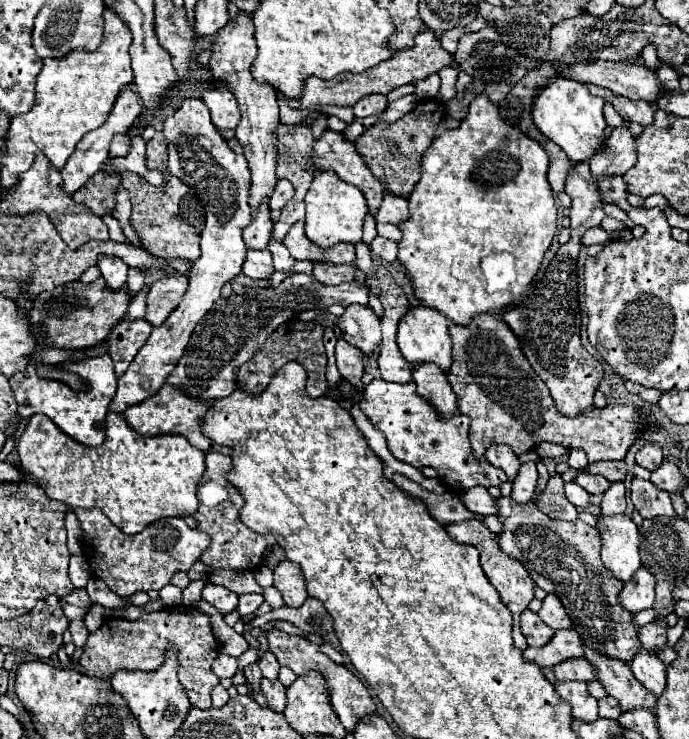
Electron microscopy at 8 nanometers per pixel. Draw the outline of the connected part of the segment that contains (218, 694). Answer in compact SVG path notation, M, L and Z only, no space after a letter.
M217 684L217 686L213 688L211 698L213 698L213 706L215 706L215 708L223 708L223 706L229 702L229 694L227 694L227 690L225 690L221 684Z

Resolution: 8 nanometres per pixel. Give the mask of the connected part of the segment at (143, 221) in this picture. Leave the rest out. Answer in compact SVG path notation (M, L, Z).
M161 132L153 136L151 142L147 142L147 166L159 170L165 176L165 186L157 188L145 182L135 172L123 174L123 188L131 196L131 224L135 232L139 234L143 248L147 248L151 254L159 258L181 258L187 262L195 262L199 258L199 234L205 226L205 212L197 196L189 186L185 186L181 180L173 180L167 174L167 142Z

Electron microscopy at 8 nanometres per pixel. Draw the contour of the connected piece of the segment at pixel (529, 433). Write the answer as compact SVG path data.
M479 314L467 326L451 324L449 334L453 340L453 366L447 378L459 398L459 412L471 418L469 440L475 458L485 456L491 444L507 444L521 456L539 442L555 442L565 448L585 450L589 462L623 460L637 436L637 428L643 428L633 406L605 406L575 420L563 418L555 410L545 382L527 362L515 332L493 314Z

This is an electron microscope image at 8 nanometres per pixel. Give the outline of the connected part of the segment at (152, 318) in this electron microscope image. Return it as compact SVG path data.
M165 274L157 278L147 292L147 314L145 320L151 326L161 326L165 318L177 308L187 290L185 274Z

